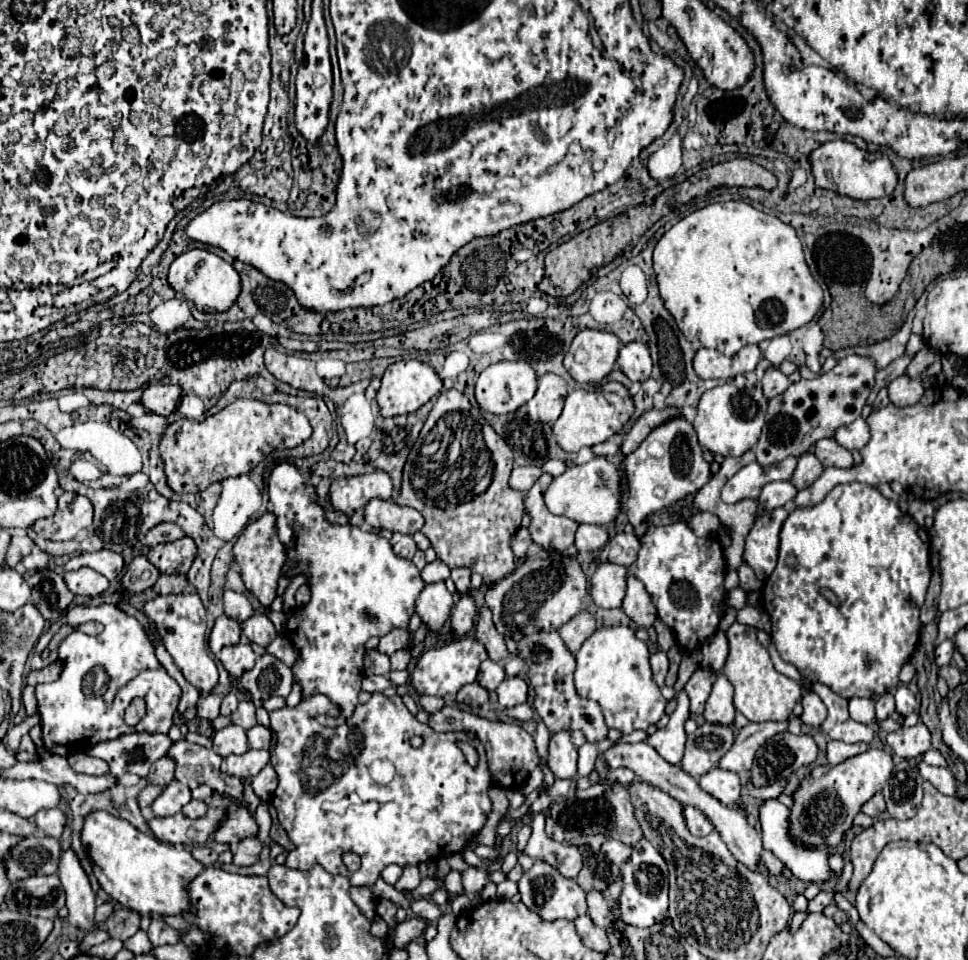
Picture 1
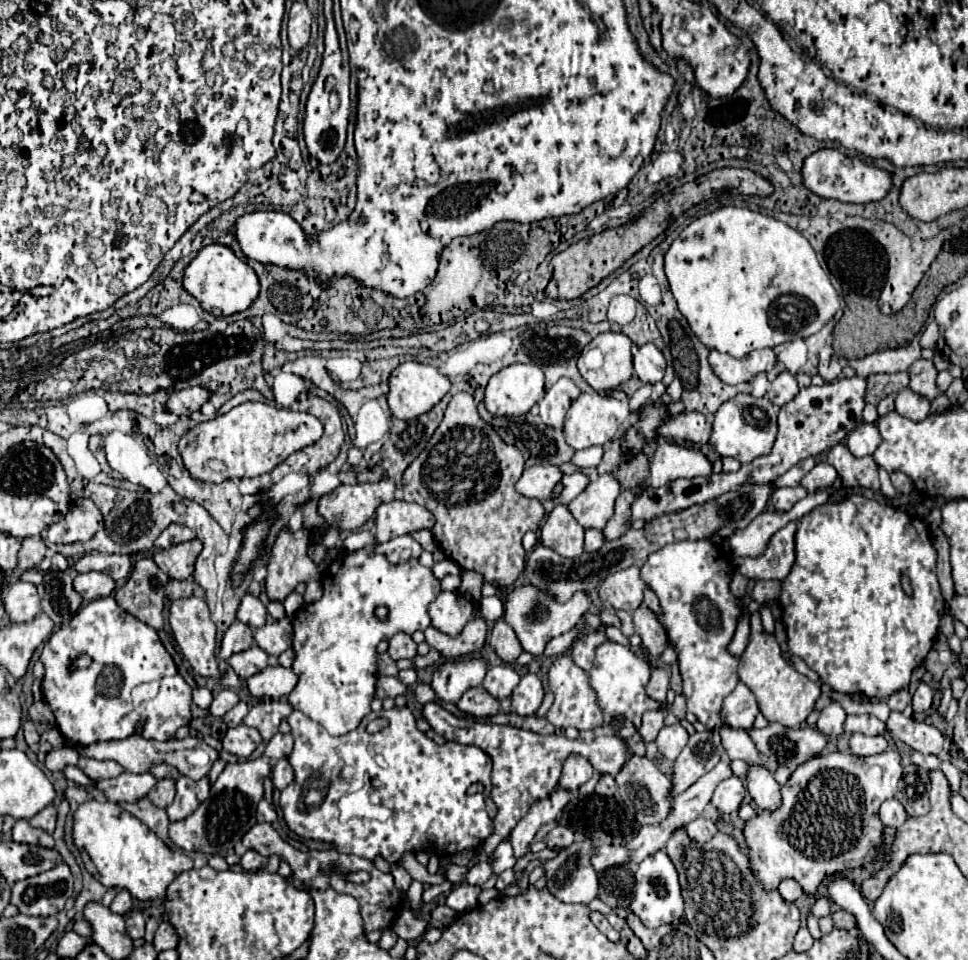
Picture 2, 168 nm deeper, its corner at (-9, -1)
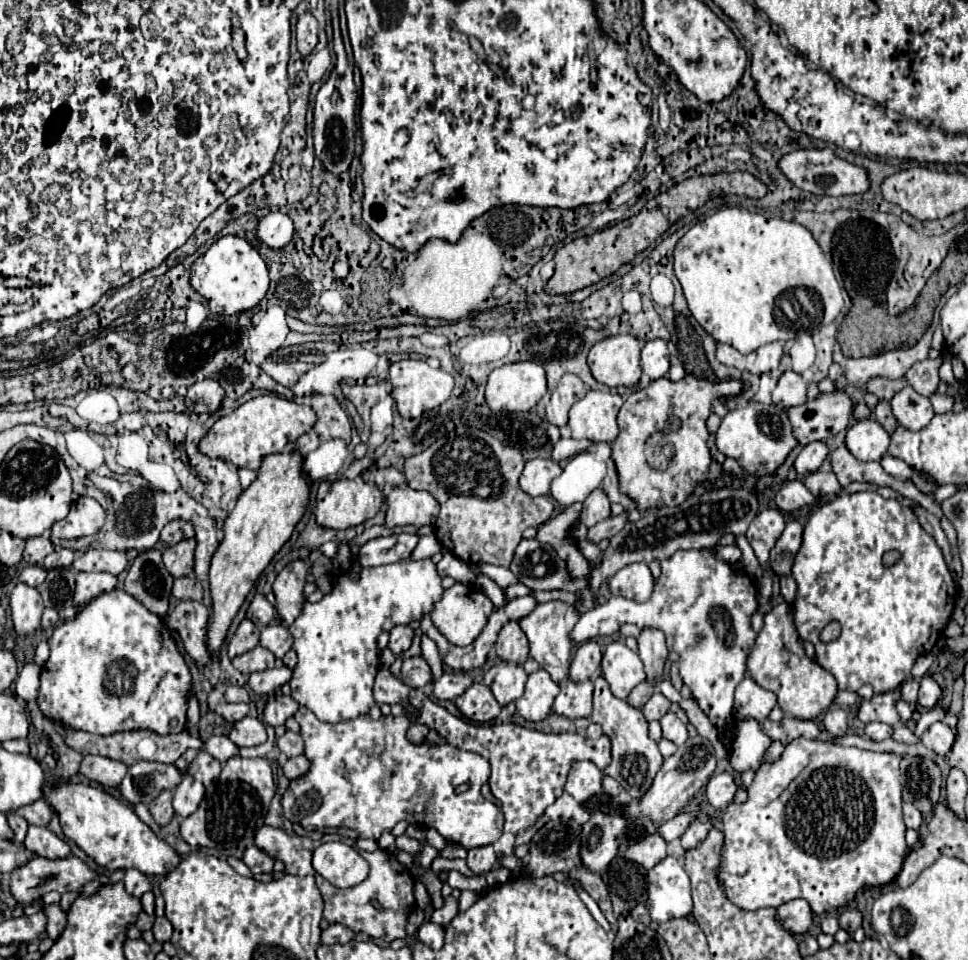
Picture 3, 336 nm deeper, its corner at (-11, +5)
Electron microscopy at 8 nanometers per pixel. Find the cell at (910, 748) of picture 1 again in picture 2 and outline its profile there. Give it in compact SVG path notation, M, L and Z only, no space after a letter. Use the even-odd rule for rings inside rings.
M891 712L885 726L893 738L901 740L911 750L921 754L939 754L943 750L943 734L933 724L917 722L899 712Z

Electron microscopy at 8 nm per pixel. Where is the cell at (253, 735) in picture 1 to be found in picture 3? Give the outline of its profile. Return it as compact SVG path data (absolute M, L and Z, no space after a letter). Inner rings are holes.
M285 732L279 740L277 740L277 746L279 746L279 750L287 756L287 758L293 758L293 756L299 756L299 754L303 754L303 738L299 736L299 734L295 734L295 732Z

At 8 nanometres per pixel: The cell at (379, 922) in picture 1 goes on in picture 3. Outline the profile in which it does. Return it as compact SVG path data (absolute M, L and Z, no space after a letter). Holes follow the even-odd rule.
M331 924L327 930L323 930L321 944L347 944L353 938L355 938L355 932L347 930L347 926Z

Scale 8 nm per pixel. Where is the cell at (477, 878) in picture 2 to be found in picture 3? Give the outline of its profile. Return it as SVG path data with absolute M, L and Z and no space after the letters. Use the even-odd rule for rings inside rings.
M491 844L479 846L479 848L471 848L469 854L467 854L467 866L471 868L473 874L485 874L495 864L497 864L497 854L495 854Z

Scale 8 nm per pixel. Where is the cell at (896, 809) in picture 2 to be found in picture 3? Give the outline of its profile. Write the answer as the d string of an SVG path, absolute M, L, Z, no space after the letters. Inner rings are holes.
M903 802L903 816L905 816L907 828L919 830L919 826L921 826L921 822L923 822L923 816L921 816L921 812L919 812L915 806L911 806L909 802Z

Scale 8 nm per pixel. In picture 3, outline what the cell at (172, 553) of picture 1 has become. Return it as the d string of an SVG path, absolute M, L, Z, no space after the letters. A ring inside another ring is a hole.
M183 540L175 546L169 546L163 552L165 568L173 578L183 578L193 572L193 552L195 552L195 540Z

